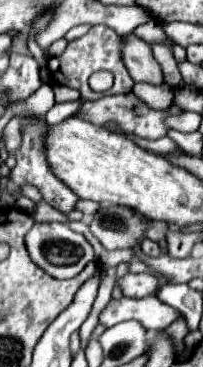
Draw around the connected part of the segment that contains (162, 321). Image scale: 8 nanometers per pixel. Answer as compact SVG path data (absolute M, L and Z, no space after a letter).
M122 297L106 305L106 309L100 313L100 323L110 327L116 323L134 319L140 325L146 325L148 329L158 327L158 331L162 331L180 317L182 317L180 311L176 311L174 307L168 307L166 303L160 303L160 299L156 297L144 297L144 299Z

